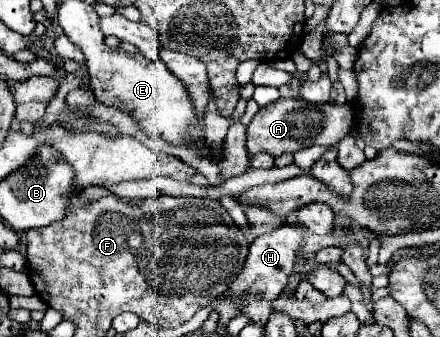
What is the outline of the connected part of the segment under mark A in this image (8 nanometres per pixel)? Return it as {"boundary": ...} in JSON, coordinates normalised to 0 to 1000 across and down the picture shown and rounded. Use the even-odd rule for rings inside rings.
{"boundary":[[[634,291],[620,309],[589,320],[561,374],[561,445],[566,457],[611,451],[616,463],[639,463],[648,451],[675,451],[716,427],[757,433],[802,386],[802,320],[793,309],[702,309],[680,291]]]}

